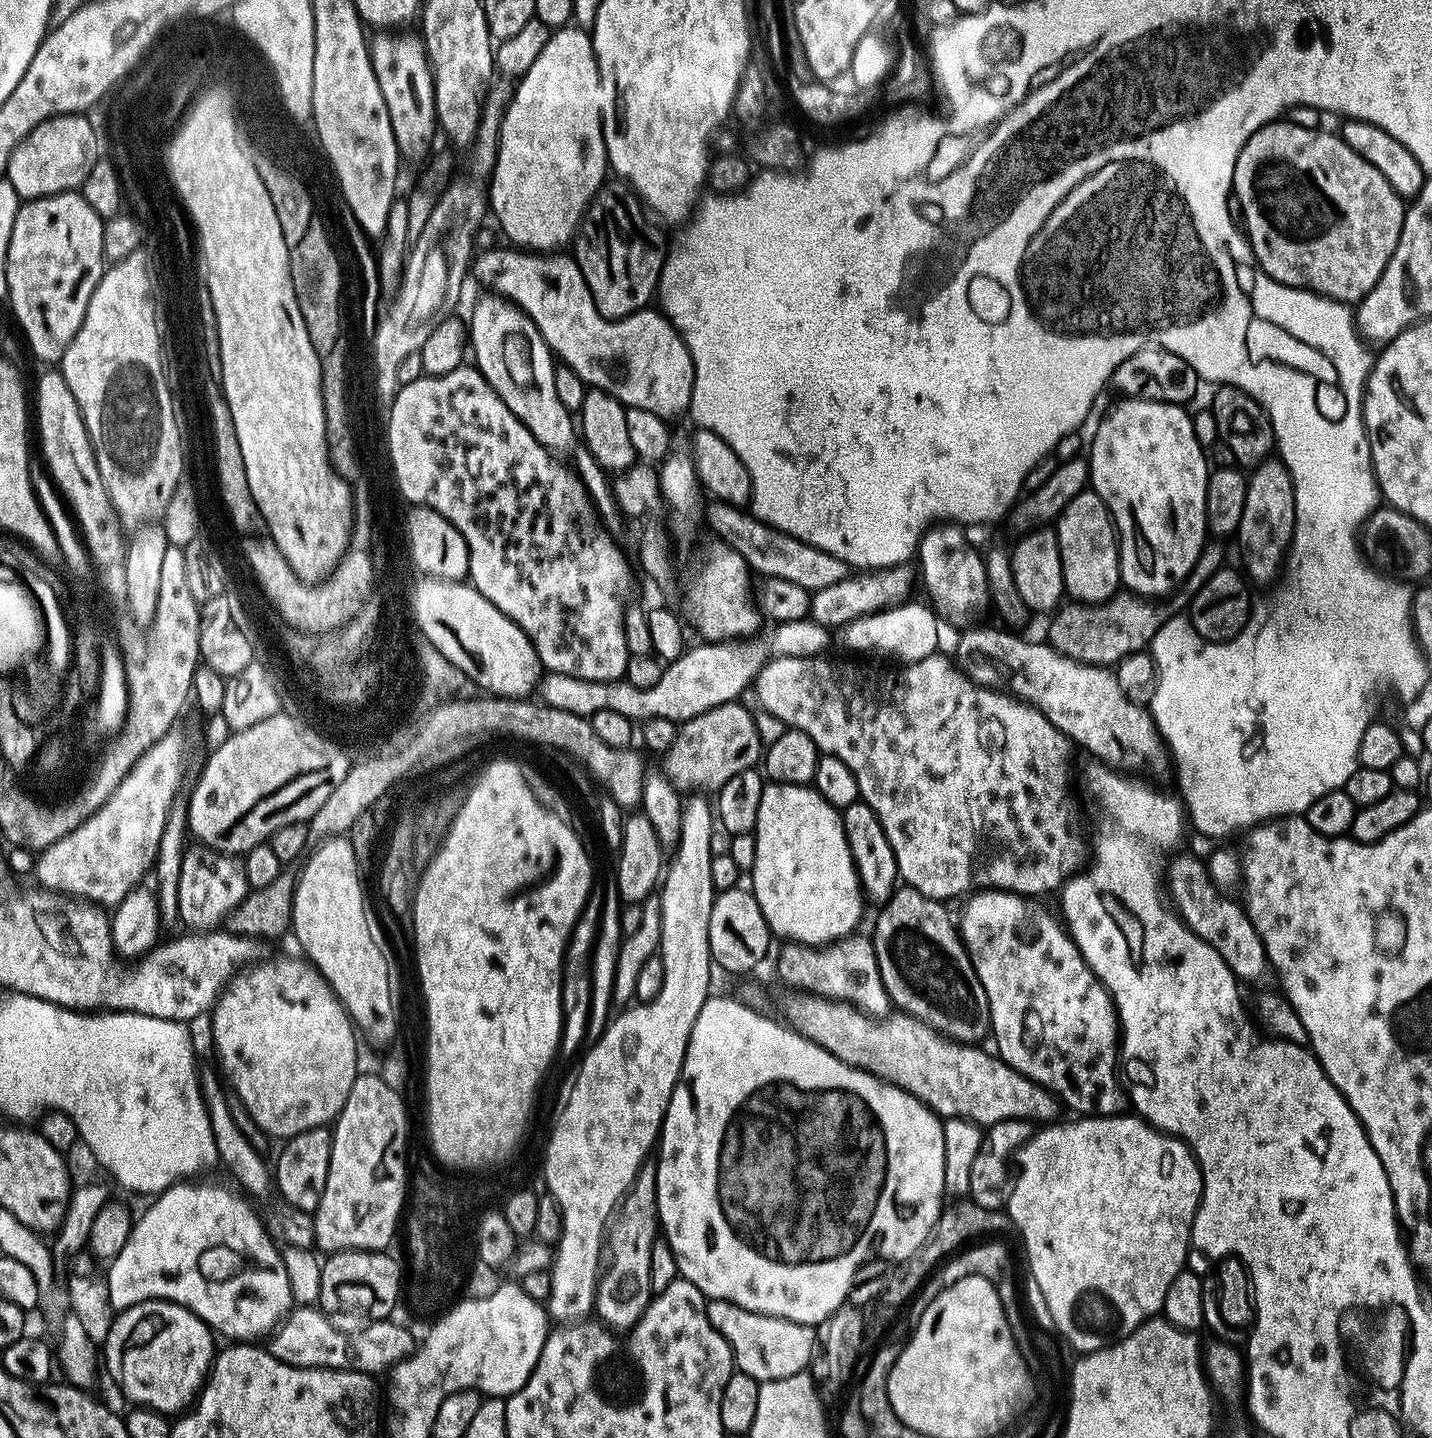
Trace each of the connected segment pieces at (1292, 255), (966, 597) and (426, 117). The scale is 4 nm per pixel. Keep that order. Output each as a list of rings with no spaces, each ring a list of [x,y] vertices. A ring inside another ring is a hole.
[[[1289,122],[1280,123],[1266,124],[1248,139],[1238,154],[1230,177],[1231,191],[1234,193],[1235,200],[1240,203],[1240,209],[1244,215],[1242,228],[1247,235],[1248,243],[1252,246],[1256,262],[1264,273],[1277,280],[1279,284],[1285,284],[1291,288],[1309,288],[1312,292],[1329,296],[1331,300],[1359,302],[1374,288],[1382,270],[1386,270],[1386,262],[1390,262],[1390,254],[1394,254],[1398,246],[1398,238],[1402,234],[1405,201],[1394,190],[1394,186],[1390,186],[1390,182],[1386,182],[1386,178],[1382,178],[1382,174],[1378,174],[1378,170],[1374,170],[1374,166],[1370,166],[1370,162],[1366,162],[1362,154],[1354,154],[1354,150],[1350,150],[1350,146],[1346,146],[1344,139],[1335,131],[1320,132],[1319,127],[1307,128]]]
[[[936,522],[925,529],[920,538],[918,572],[924,575],[924,588],[929,596],[927,599],[945,625],[975,625],[984,607],[987,609],[990,604],[984,557],[981,549],[976,549],[964,532],[967,531],[955,522]]]
[[[384,30],[371,37],[370,51],[378,86],[382,86],[382,98],[386,98],[386,110],[390,110],[390,126],[394,130],[401,157],[427,157],[432,139],[438,136],[438,125],[432,67],[428,61],[428,51],[424,49],[423,39],[419,35],[411,36],[408,30],[399,34]]]

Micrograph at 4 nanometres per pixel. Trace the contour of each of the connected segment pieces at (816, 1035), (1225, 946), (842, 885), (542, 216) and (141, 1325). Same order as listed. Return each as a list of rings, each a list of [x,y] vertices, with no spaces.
[[[792,990],[787,994],[789,996],[784,1000],[783,1019],[797,1032],[808,1040],[813,1040],[842,1062],[874,1074],[879,1080],[889,1080],[894,1086],[906,1090],[941,1118],[959,1118],[971,1120],[973,1124],[989,1126],[1003,1120],[1028,1122],[1032,1120],[1031,1116],[1044,1120],[1040,1122],[1048,1122],[1057,1117],[1055,1114],[1060,1106],[1052,1093],[1030,1078],[1018,1074],[1018,1070],[1011,1068],[991,1051],[983,1052],[975,1043],[949,1040],[928,1024],[899,1010],[877,1018],[861,1012],[853,1004],[845,1004],[843,1000],[830,1000],[827,996],[815,996],[812,992],[799,990]]]
[[[1175,856],[1166,864],[1166,892],[1170,897],[1171,907],[1178,913],[1184,925],[1194,934],[1198,934],[1202,942],[1214,946],[1214,950],[1222,954],[1226,966],[1230,966],[1237,981],[1260,980],[1264,975],[1269,975],[1268,955],[1248,913],[1237,901],[1235,904],[1228,894],[1213,884],[1203,859],[1199,860],[1196,856]]]
[[[775,782],[765,783],[762,790],[762,802],[758,802],[758,822],[754,829],[756,838],[756,849],[754,850],[754,862],[750,871],[752,884],[750,891],[752,897],[758,902],[762,914],[768,923],[768,931],[773,937],[784,937],[787,941],[799,944],[810,944],[819,946],[821,944],[831,944],[834,940],[841,940],[844,936],[851,936],[857,931],[860,919],[864,916],[864,904],[866,897],[863,888],[860,886],[860,879],[854,866],[854,858],[850,854],[850,846],[846,842],[846,830],[844,829],[844,818],[841,809],[835,808],[822,794],[818,794],[815,787],[807,784],[778,784]]]
[[[579,26],[555,29],[534,66],[519,77],[517,84],[520,85],[515,85],[500,127],[500,149],[488,185],[490,212],[500,223],[499,231],[504,231],[515,247],[552,254],[563,249],[560,248],[563,244],[573,243],[584,213],[604,187],[604,175],[610,172],[602,107],[606,93],[600,85],[600,71],[591,35]]]
[[[143,1300],[134,1306],[117,1311],[115,1316],[116,1321],[108,1328],[108,1337],[104,1340],[104,1348],[102,1344],[102,1364],[103,1367],[104,1364],[108,1367],[105,1368],[107,1375],[112,1376],[114,1382],[121,1388],[122,1394],[129,1405],[141,1408],[153,1408],[156,1412],[165,1414],[183,1413],[195,1401],[196,1397],[200,1395],[200,1389],[204,1387],[204,1382],[208,1378],[208,1372],[212,1369],[212,1361],[216,1358],[218,1343],[216,1344],[217,1337],[214,1335],[212,1329],[208,1327],[206,1322],[202,1322],[202,1318],[198,1318],[191,1310],[184,1308],[181,1304],[175,1304],[173,1300]]]

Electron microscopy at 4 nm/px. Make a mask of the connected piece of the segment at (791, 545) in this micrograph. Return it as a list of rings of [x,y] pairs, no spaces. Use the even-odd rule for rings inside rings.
[[[713,499],[706,508],[706,524],[717,532],[719,539],[728,544],[748,563],[753,573],[761,577],[773,576],[786,578],[786,582],[794,582],[809,590],[834,586],[834,582],[842,582],[850,575],[850,565],[834,558],[834,554],[826,554],[826,550],[818,550],[798,538],[777,528],[771,528],[761,520],[757,520],[751,511],[743,507],[727,504],[725,500]]]

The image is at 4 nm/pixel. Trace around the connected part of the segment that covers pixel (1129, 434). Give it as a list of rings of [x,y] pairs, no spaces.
[[[1120,398],[1117,401],[1092,436],[1092,453],[1086,456],[1090,488],[1100,495],[1112,515],[1120,549],[1121,585],[1140,597],[1164,598],[1179,588],[1190,574],[1209,535],[1206,486],[1210,460],[1205,445],[1194,438],[1187,407],[1157,400]]]

